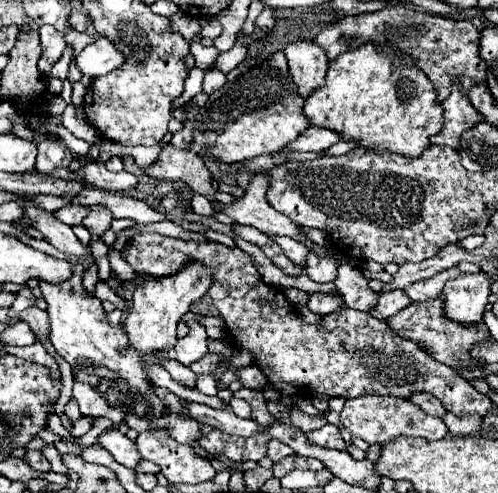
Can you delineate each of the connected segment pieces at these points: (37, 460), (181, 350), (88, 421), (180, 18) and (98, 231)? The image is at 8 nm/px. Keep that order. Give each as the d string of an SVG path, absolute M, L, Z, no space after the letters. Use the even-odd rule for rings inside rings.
M27 451L27 453L23 455L23 459L25 459L25 463L29 463L29 467L33 467L35 471L49 471L49 469L51 469L49 461L41 455L41 451Z
M189 321L189 333L177 341L175 345L175 353L177 353L177 361L181 361L183 365L191 365L193 361L201 359L207 353L207 331L199 321Z
M81 417L79 421L75 421L75 427L73 427L71 435L81 437L81 435L89 433L89 431L91 431L91 427L93 427L93 423L95 423L95 419L93 419L93 417Z
M179 11L179 13L175 13L175 15L169 17L169 31L179 33L187 41L193 41L193 37L199 35L201 27L199 27L197 19L193 19L193 17L189 17L189 15L185 15L185 13Z
M93 205L93 207L89 207L89 215L83 219L83 225L89 229L91 235L101 237L109 229L111 219L113 219L113 215L111 215L111 211L107 207Z

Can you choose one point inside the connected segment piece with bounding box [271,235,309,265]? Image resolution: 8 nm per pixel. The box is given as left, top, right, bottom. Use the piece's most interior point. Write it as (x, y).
(293, 249)

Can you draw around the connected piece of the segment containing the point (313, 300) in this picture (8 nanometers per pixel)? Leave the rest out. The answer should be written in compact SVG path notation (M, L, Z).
M311 295L309 301L307 301L307 307L317 313L317 315L329 315L333 311L339 309L339 299L337 297L325 297L325 295Z

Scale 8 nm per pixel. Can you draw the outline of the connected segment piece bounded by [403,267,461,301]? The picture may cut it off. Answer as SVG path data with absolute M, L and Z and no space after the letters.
M449 267L447 271L439 271L437 275L429 277L429 279L421 279L409 287L405 287L405 295L411 299L411 301L425 301L425 299L431 299L431 297L437 297L441 291L443 291L443 285L445 281L449 279L455 279L459 277L461 271L459 267Z

